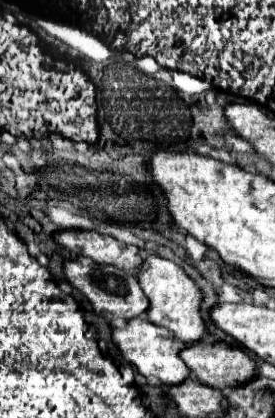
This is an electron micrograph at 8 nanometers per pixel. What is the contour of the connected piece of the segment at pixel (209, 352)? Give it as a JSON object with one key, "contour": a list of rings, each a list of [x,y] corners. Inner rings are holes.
{"contour":[[[196,341],[180,351],[190,373],[212,389],[228,389],[256,373],[256,363],[238,347],[216,341]]]}

